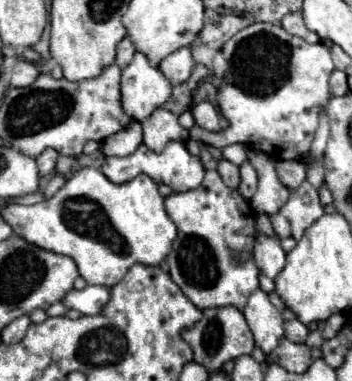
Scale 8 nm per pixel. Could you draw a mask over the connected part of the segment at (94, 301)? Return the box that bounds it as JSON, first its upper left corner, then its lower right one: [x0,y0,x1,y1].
[62,286,110,314]

